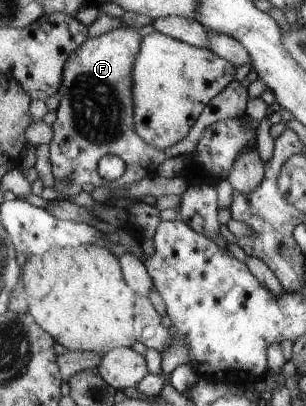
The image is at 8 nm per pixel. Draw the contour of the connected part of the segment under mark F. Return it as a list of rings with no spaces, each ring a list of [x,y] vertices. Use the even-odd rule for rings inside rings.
[[[118,27],[103,35],[87,38],[69,55],[58,92],[61,95],[61,101],[55,111],[57,119],[52,125],[53,138],[48,144],[55,180],[65,185],[73,183],[85,187],[115,189],[117,198],[121,198],[119,193],[121,189],[125,191],[125,187],[131,183],[154,177],[155,170],[166,159],[191,153],[207,127],[211,127],[221,119],[233,119],[233,117],[245,115],[249,100],[248,89],[234,80],[217,93],[210,103],[207,103],[189,134],[182,141],[169,147],[167,151],[147,145],[135,133],[131,93],[133,63],[142,37],[136,28]],[[105,155],[117,155],[125,163],[125,173],[117,181],[109,183],[97,173],[97,165]]]

